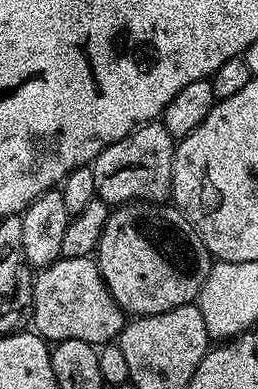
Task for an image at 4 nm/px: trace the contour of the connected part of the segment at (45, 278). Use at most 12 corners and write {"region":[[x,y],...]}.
{"region":[[62,256],[31,293],[44,341],[118,338],[125,314],[91,257]]}

